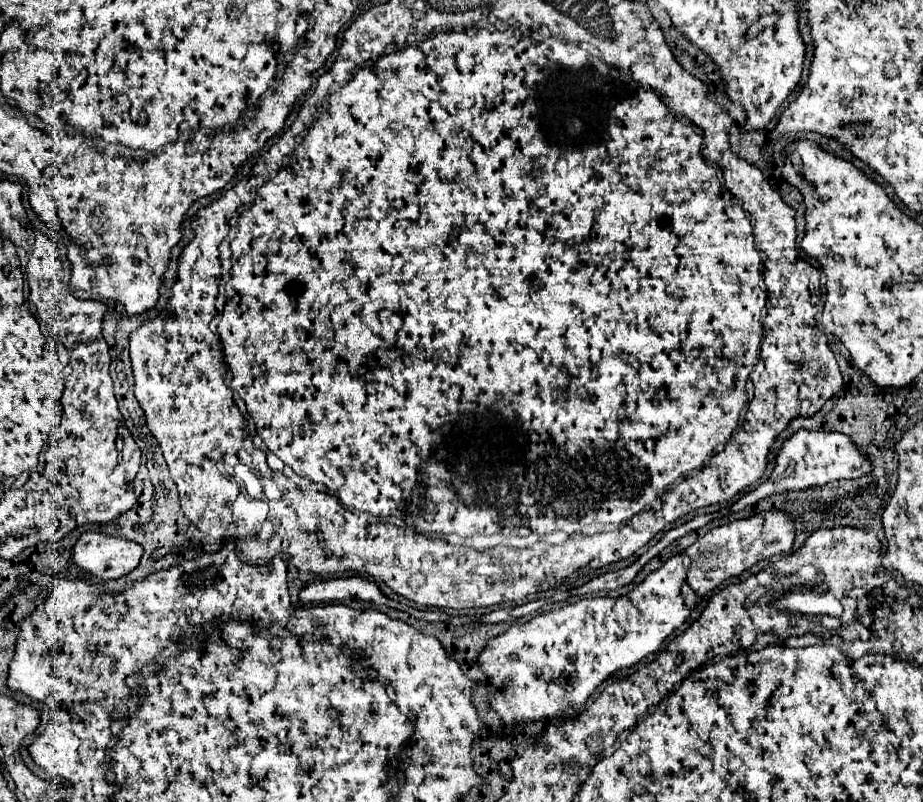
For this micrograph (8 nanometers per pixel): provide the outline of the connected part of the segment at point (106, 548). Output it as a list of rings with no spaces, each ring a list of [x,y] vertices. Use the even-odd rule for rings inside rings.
[[[98,531],[84,533],[74,545],[74,563],[100,579],[118,579],[138,567],[144,549],[140,543]]]

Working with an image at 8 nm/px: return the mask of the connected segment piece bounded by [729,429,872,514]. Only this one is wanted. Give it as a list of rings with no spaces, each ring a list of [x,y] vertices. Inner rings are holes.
[[[800,429],[782,443],[782,449],[776,457],[776,467],[774,467],[770,479],[744,495],[740,501],[735,502],[729,508],[729,514],[742,511],[746,507],[753,507],[758,501],[774,495],[774,493],[780,493],[780,491],[788,491],[788,489],[798,491],[798,489],[808,489],[808,487],[820,487],[820,485],[826,485],[836,479],[858,479],[858,477],[870,473],[870,469],[872,469],[872,465],[870,465],[868,457],[862,455],[846,435]],[[790,465],[792,465],[792,471],[788,471]]]

